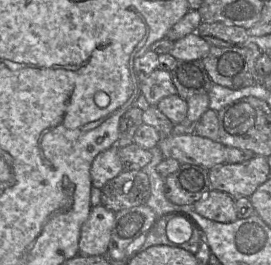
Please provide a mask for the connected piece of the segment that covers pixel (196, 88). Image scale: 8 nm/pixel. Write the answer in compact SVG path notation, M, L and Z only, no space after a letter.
M202 60L179 61L170 74L176 94L185 100L196 94L207 93L213 84Z

